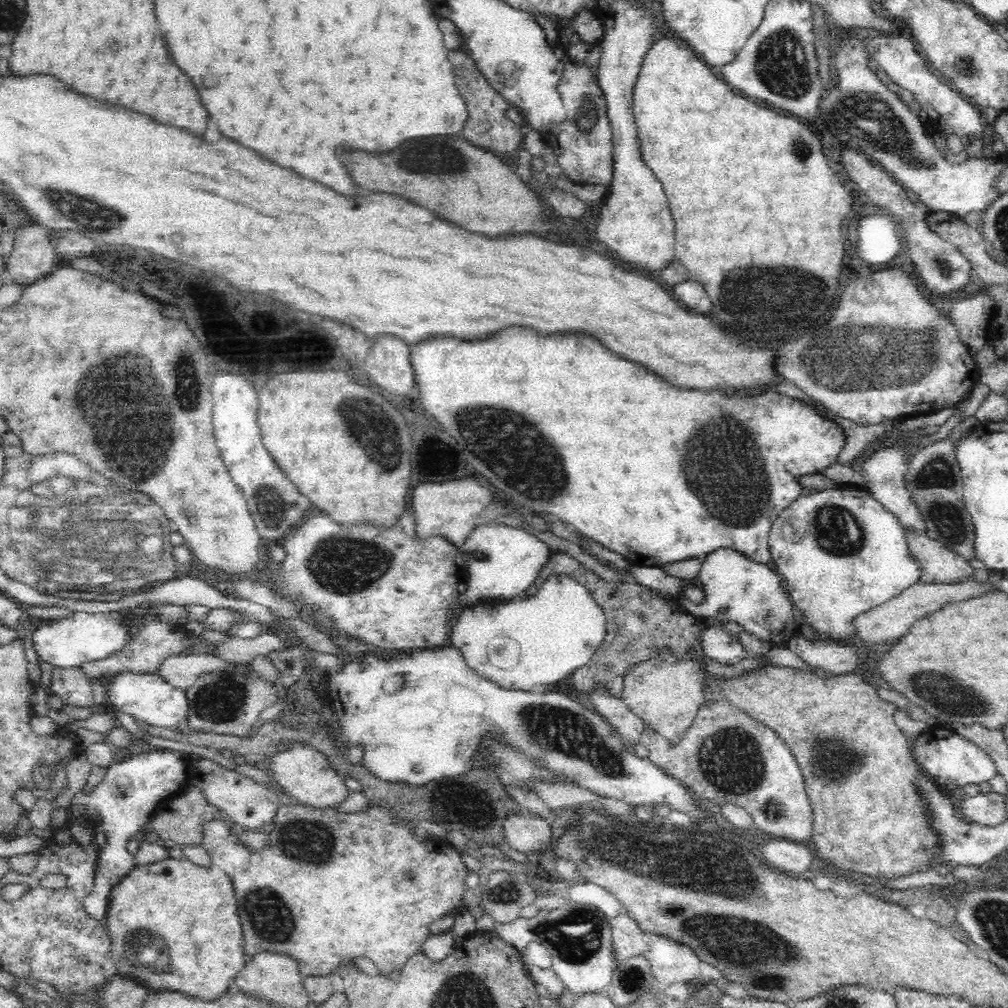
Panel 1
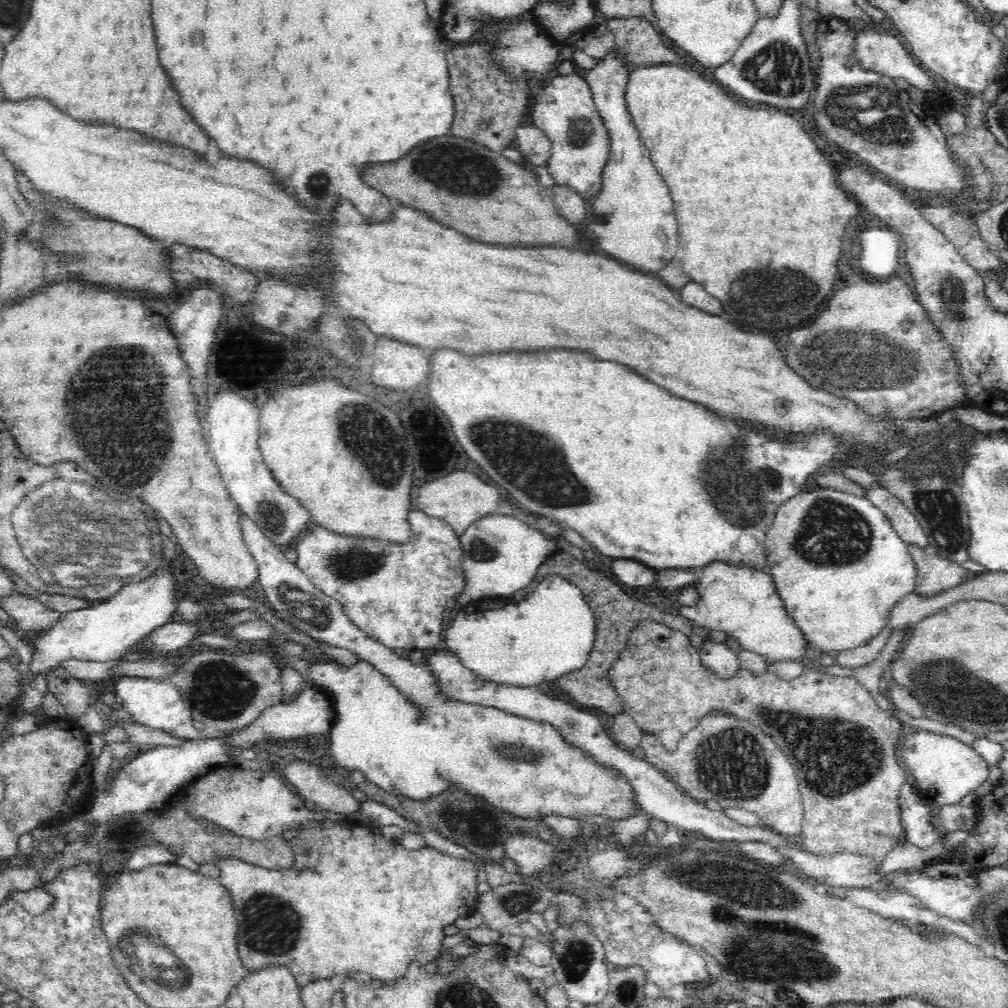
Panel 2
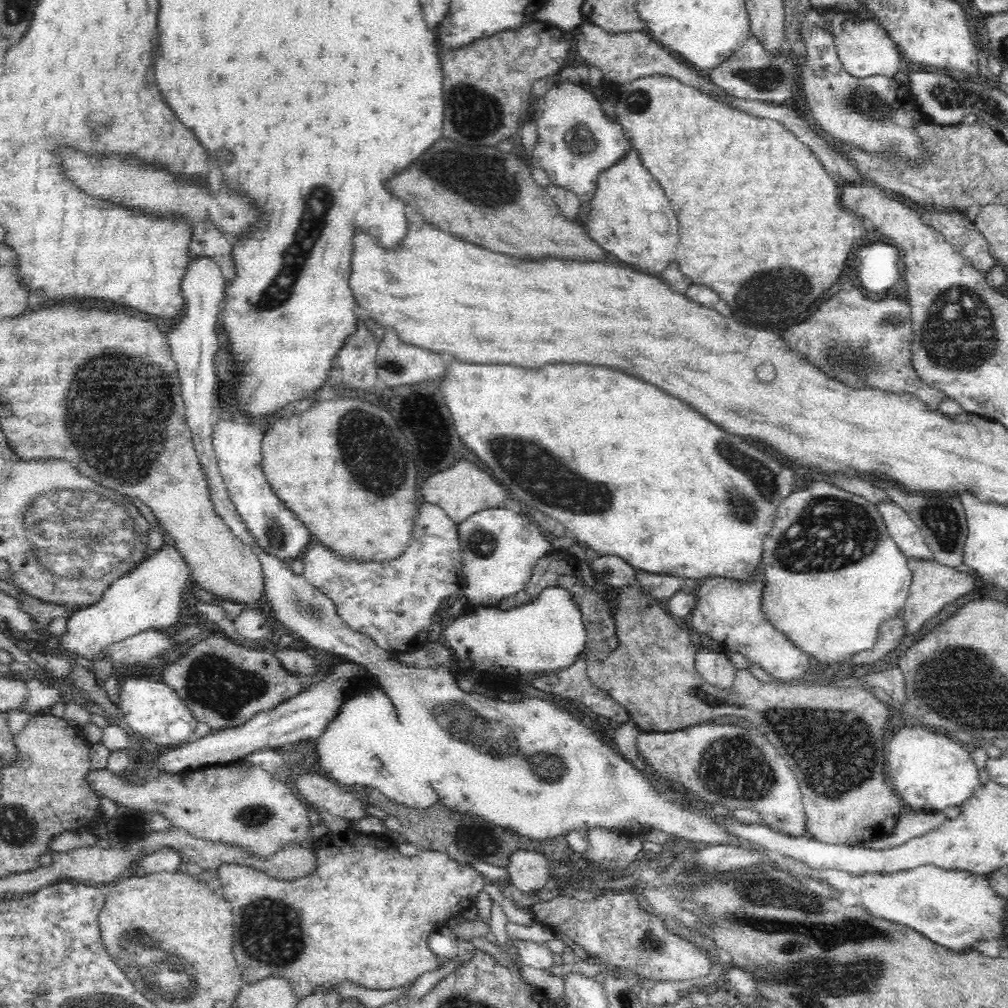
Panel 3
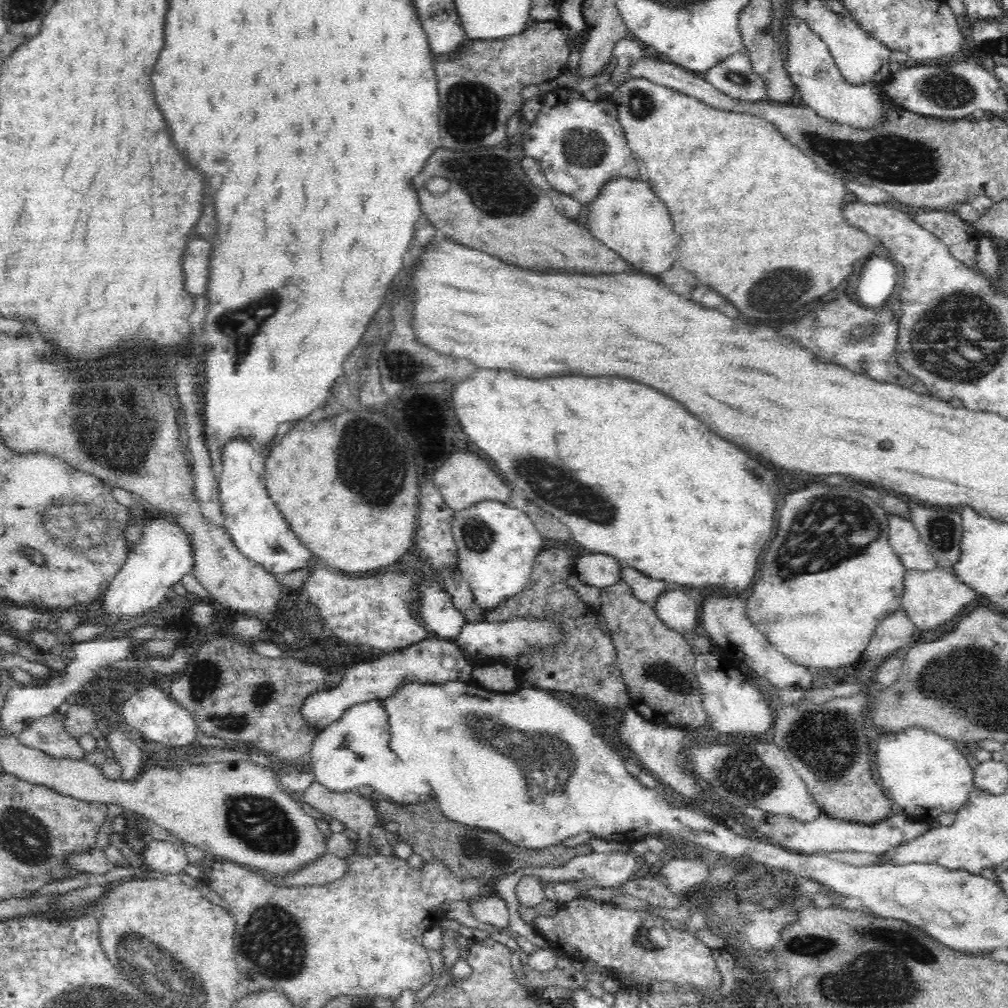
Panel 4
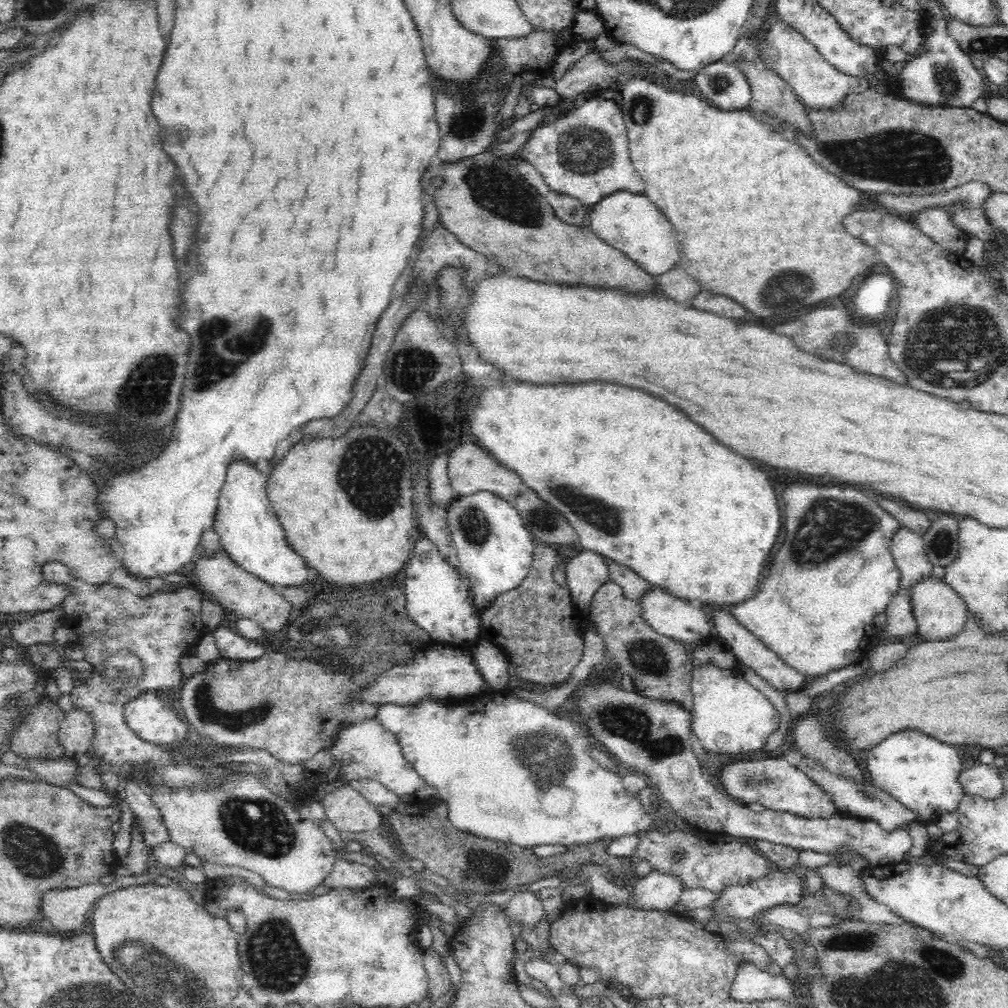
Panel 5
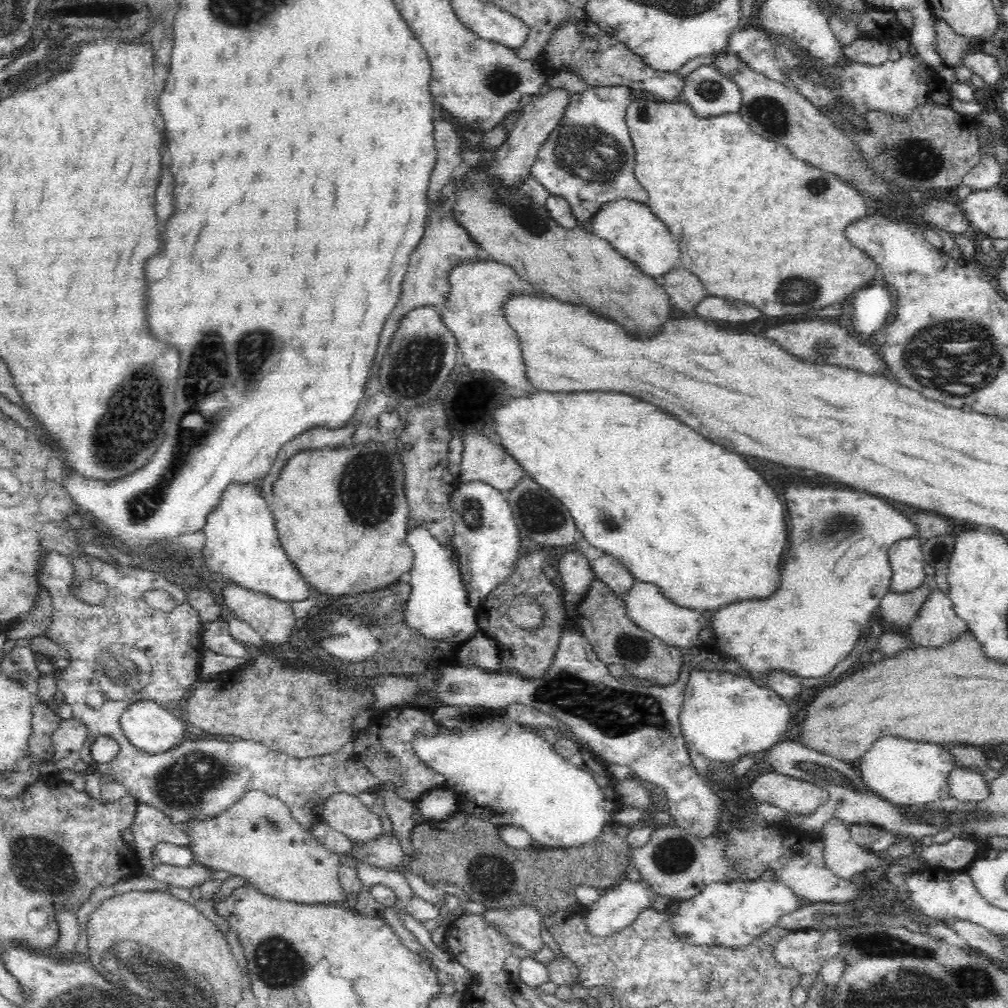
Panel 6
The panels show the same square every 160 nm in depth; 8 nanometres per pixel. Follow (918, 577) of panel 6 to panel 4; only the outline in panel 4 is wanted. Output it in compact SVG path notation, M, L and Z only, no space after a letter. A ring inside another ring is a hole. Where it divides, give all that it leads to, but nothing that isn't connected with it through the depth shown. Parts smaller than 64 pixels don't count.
M890 514L888 522L889 543L906 570L931 571L937 567L936 559L930 553L928 545L921 541L918 529L911 519Z

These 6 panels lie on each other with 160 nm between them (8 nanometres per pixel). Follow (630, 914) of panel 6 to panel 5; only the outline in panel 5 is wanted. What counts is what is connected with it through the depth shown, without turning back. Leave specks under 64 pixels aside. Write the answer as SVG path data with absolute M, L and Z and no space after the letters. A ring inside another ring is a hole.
M654 870L643 878L631 877L628 885L632 892L630 906L626 907L647 911L673 910L678 906L680 894L685 889L680 877Z

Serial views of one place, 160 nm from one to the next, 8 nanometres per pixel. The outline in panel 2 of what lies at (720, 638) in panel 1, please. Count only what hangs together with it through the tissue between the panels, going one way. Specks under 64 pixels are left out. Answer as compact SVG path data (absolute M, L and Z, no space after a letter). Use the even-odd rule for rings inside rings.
M709 638L702 645L699 653L702 665L723 680L736 676L741 669L738 654L732 652L725 643L714 642Z

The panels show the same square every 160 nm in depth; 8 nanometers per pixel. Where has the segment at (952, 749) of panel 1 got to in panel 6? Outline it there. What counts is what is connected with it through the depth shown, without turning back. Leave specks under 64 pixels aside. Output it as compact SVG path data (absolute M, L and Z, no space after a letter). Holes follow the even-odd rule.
M884 736L862 756L860 776L864 785L895 806L928 804L950 798L948 776L956 767L954 755L944 745Z

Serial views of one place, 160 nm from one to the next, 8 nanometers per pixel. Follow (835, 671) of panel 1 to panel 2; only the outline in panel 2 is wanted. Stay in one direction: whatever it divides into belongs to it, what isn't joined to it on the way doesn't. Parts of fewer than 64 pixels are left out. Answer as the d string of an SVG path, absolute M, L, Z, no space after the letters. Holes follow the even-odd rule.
M887 624L873 639L858 648L838 651L833 654L834 664L846 668L858 668L874 662L891 638L893 628Z

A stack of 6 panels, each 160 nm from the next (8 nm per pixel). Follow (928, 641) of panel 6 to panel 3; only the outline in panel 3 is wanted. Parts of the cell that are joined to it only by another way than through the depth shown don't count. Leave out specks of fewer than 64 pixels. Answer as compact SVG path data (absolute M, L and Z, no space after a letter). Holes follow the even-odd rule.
M911 558L908 561L908 566L912 570L912 582L905 607L900 615L905 622L906 635L915 635L919 630L922 630L924 622L930 620L944 606L974 590L974 575L956 571L954 568L934 560Z

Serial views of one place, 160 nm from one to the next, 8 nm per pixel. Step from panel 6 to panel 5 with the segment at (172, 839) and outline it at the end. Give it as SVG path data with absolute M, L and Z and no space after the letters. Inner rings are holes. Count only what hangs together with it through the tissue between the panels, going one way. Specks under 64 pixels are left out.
M130 776L123 783L124 785L120 789L122 800L128 804L135 814L135 821L142 829L144 843L150 849L150 852L153 852L154 848L160 843L170 845L170 833L164 825L162 813L152 804L151 798L143 785Z

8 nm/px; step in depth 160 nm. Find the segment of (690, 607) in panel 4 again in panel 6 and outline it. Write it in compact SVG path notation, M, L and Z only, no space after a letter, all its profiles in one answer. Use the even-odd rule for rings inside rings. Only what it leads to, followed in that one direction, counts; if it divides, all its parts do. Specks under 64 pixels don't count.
M636 581L634 586L626 594L626 615L638 625L638 627L660 638L663 643L678 648L708 648L711 637L711 628L708 620L702 614L703 610L694 610L674 604L668 600L658 588L658 585Z

